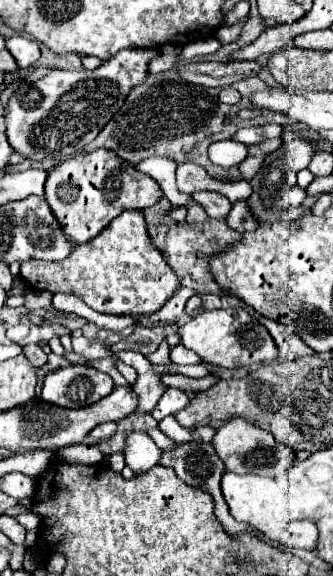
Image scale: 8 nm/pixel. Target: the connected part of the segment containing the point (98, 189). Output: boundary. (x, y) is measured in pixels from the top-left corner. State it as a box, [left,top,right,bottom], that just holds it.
[46,148,162,244]

